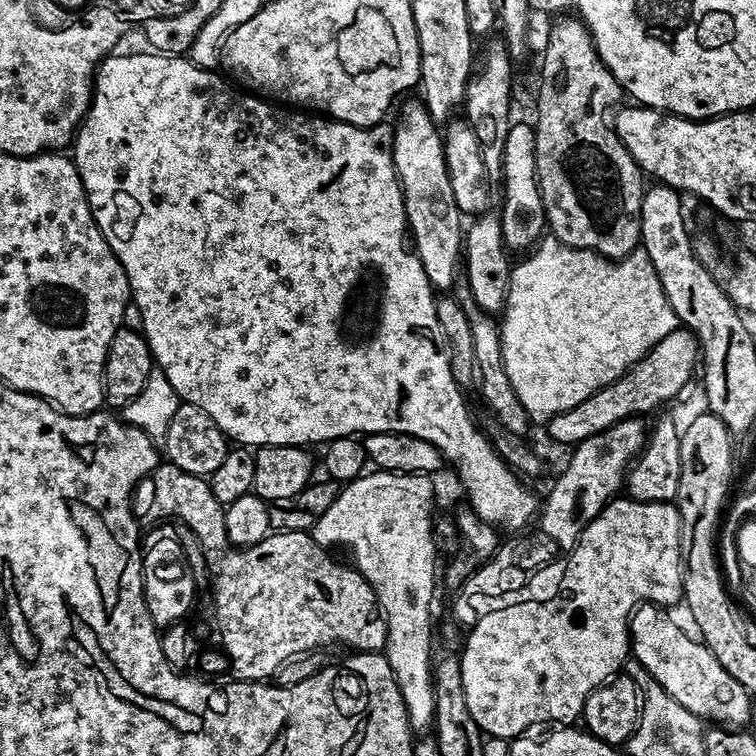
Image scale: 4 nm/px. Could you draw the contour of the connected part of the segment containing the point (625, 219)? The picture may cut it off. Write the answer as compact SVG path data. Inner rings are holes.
M572 14L557 20L560 21L548 32L548 45L540 64L540 97L536 100L534 119L536 177L542 194L544 218L551 235L566 246L590 250L608 260L623 260L641 243L640 211L646 177L634 158L630 158L610 123L610 113L621 103L622 89L602 62L587 26Z

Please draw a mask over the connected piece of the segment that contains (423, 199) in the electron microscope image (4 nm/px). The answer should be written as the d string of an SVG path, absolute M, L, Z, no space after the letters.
M419 99L407 100L403 101L400 121L394 124L392 133L392 161L404 195L404 219L416 257L422 262L428 281L433 289L448 290L457 283L456 275L462 272L462 249L466 235L462 224L460 228L462 213L455 204L451 190L441 129Z

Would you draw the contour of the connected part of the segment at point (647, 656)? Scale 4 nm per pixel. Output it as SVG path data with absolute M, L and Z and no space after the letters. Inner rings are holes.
M645 602L632 613L630 617L631 655L656 679L658 686L662 686L662 690L666 690L666 694L670 694L670 698L674 698L674 702L686 706L686 710L690 710L690 714L700 717L701 721L711 722L716 726L747 725L744 723L752 716L753 700L748 689L742 686L742 682L738 682L733 676L726 674L722 662L718 662L718 658L708 649L707 644L701 642L695 635L693 635L694 637L687 636L664 612L667 611L661 605Z

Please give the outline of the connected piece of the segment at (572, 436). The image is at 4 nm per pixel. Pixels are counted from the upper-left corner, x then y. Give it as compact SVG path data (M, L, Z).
M683 326L676 327L656 343L631 370L624 372L614 382L602 386L586 402L578 402L570 410L547 421L548 436L560 444L575 446L594 434L602 434L610 426L623 420L639 417L640 412L652 412L659 404L672 400L692 380L692 371L697 371L701 359L700 342L693 332Z

